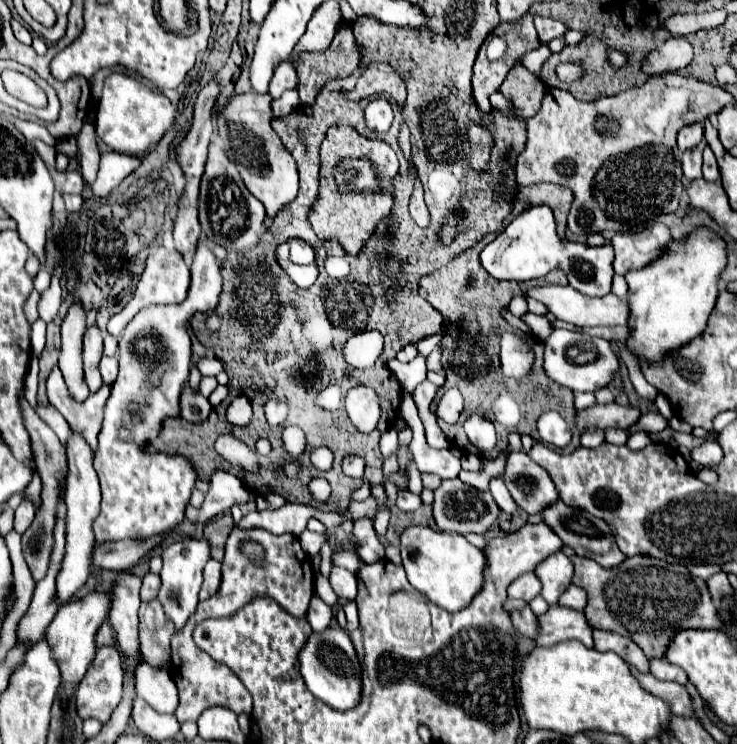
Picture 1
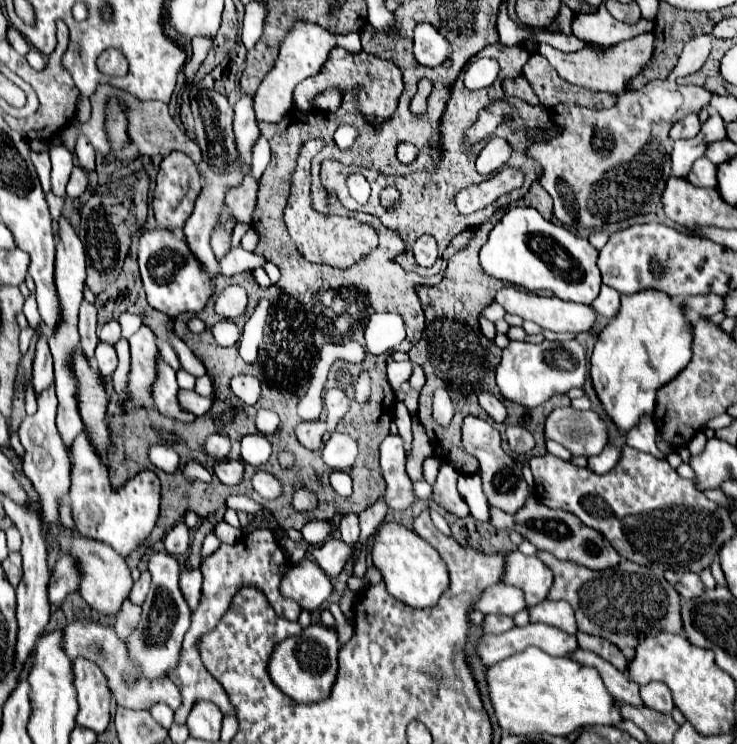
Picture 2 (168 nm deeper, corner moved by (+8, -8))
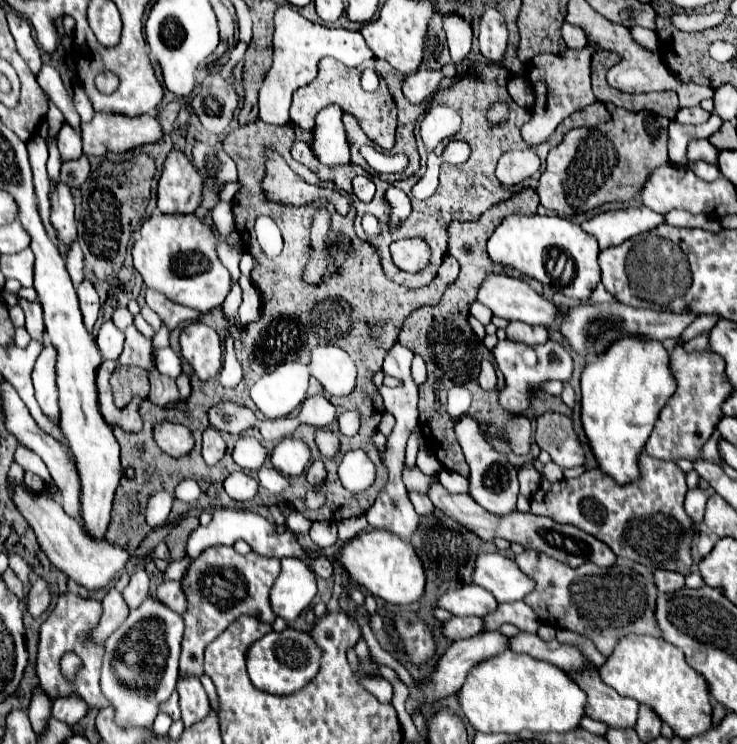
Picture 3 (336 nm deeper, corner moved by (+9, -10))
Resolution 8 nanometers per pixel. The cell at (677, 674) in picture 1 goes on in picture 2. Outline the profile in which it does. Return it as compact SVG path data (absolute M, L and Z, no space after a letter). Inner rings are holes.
M651 683L651 685L645 685L641 689L641 699L643 699L643 705L657 711L657 713L663 713L663 715L669 715L673 711L673 701L671 701L671 691L667 689L667 685L663 683Z

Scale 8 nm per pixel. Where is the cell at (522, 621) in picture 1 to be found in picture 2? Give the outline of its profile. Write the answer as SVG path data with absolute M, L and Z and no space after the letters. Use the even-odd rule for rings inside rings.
M485 615L481 629L483 633L503 633L513 627L513 619L507 615Z

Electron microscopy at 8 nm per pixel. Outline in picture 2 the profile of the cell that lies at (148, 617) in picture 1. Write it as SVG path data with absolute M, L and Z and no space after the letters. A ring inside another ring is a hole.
M125 599L119 613L115 615L115 625L113 625L115 633L121 641L127 641L127 637L131 635L131 629L135 629L139 623L139 617L141 617L141 607L133 605L129 599Z

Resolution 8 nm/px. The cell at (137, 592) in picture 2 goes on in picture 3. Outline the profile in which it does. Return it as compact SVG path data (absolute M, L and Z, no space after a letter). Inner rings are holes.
M140 567L136 569L136 573L132 573L130 577L130 585L124 589L124 599L128 603L130 609L136 609L138 605L142 605L142 601L148 597L150 593L150 575Z

